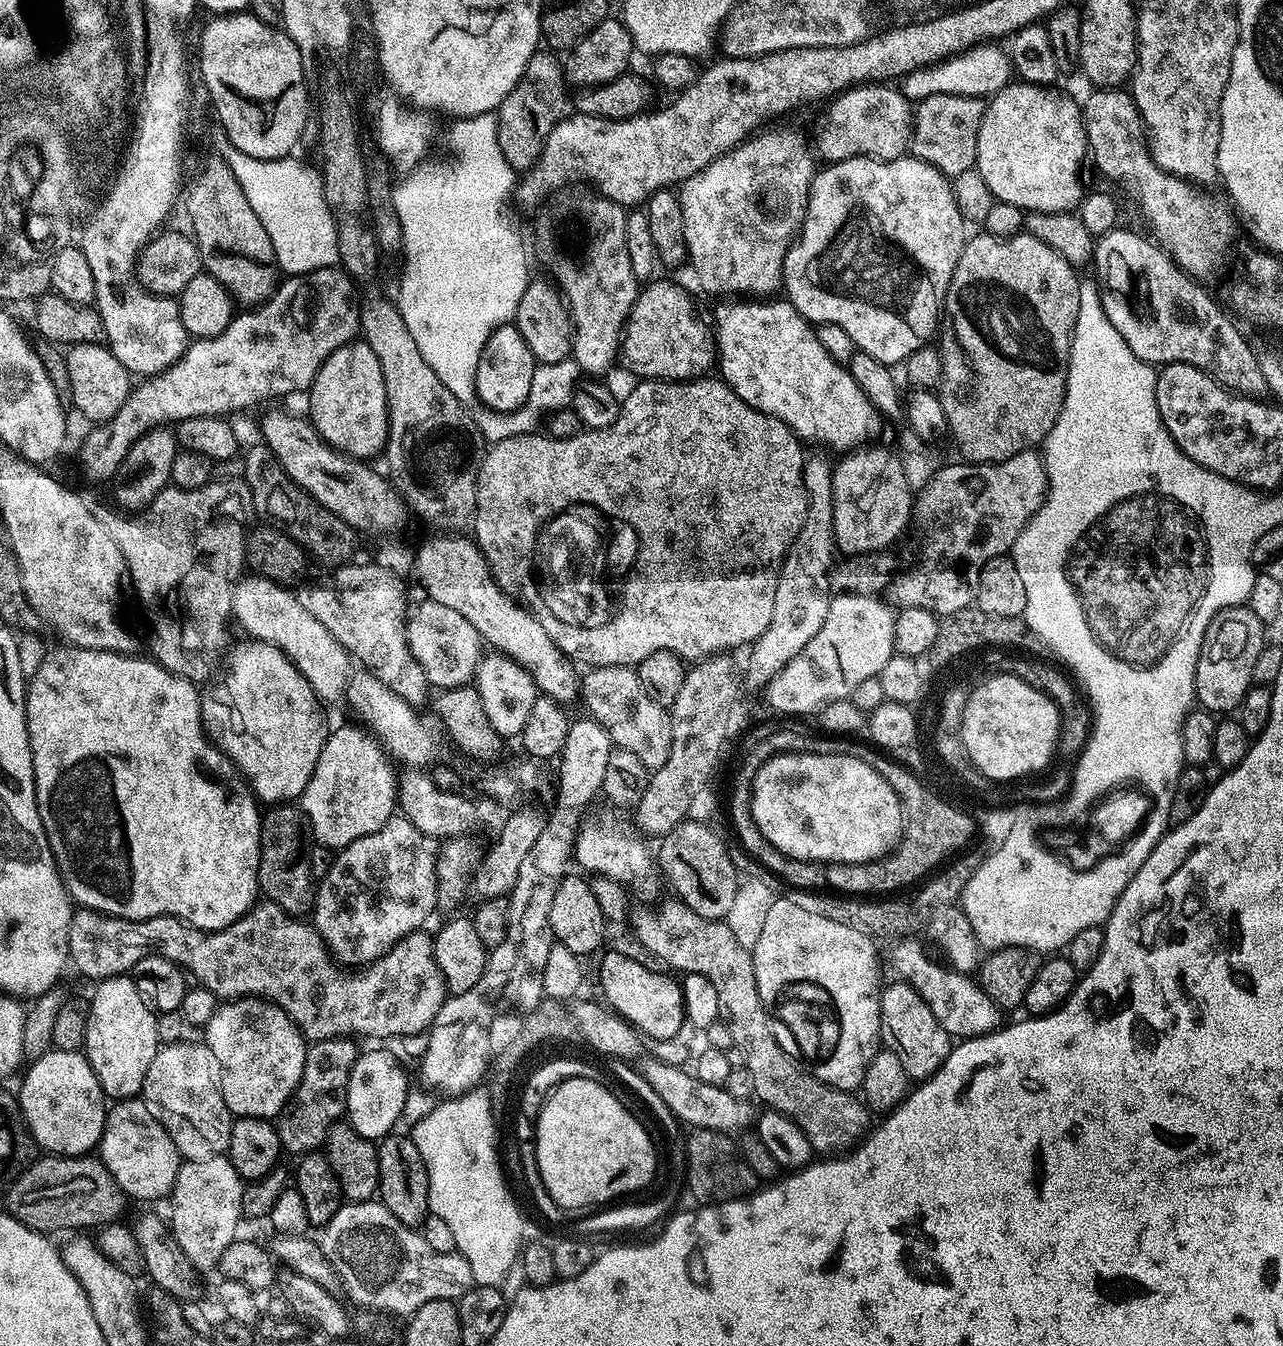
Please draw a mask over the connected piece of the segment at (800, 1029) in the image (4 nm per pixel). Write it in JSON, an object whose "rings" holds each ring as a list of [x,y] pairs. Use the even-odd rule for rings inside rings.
{"rings":[[[777,898],[764,920],[759,921],[758,928],[760,933],[756,936],[756,945],[750,948],[758,994],[771,1019],[788,1031],[777,1031],[778,1046],[782,1046],[786,1054],[806,1062],[812,1075],[831,1088],[841,1088],[843,1092],[859,1089],[864,1083],[866,1066],[881,1043],[882,960],[876,957],[873,937],[854,930],[854,926],[830,922],[830,918],[822,918],[822,914],[809,914],[790,898]]]}

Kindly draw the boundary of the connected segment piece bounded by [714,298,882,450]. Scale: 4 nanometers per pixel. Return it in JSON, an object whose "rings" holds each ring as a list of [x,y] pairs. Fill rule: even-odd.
{"rings":[[[736,298],[733,304],[720,304],[716,308],[716,332],[714,328],[714,352],[718,357],[718,368],[720,364],[719,375],[724,383],[729,384],[734,390],[734,394],[738,394],[738,398],[742,398],[742,402],[746,402],[751,408],[757,408],[760,412],[765,412],[771,416],[777,416],[778,419],[784,421],[787,428],[791,428],[801,441],[818,440],[826,444],[830,444],[834,448],[844,448],[843,450],[855,450],[861,446],[867,445],[868,440],[872,436],[872,431],[879,424],[882,424],[881,417],[878,415],[872,404],[865,398],[864,391],[856,385],[851,371],[845,365],[834,362],[834,358],[830,358],[826,354],[826,349],[822,346],[822,342],[818,342],[816,337],[816,328],[809,321],[804,319],[804,315],[789,304],[787,299],[772,300],[776,298],[768,298],[765,304],[759,304],[756,298]]]}

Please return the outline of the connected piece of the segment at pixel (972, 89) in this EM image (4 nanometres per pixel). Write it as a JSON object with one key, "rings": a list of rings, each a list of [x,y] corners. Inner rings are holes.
{"rings":[[[995,43],[978,44],[965,52],[943,60],[940,64],[931,64],[929,68],[919,68],[908,73],[899,81],[898,87],[910,102],[919,102],[927,96],[946,94],[947,96],[974,96],[991,98],[1003,88],[1008,87],[1013,79],[1012,64],[1008,61],[1008,53]]]}

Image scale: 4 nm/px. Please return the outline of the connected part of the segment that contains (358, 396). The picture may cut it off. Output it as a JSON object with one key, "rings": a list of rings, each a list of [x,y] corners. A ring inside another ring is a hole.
{"rings":[[[363,342],[343,344],[318,370],[312,387],[307,393],[308,408],[312,411],[310,423],[323,440],[336,449],[353,458],[368,458],[375,452],[383,453],[388,442],[388,403],[386,390],[382,382],[382,370],[378,366],[378,358],[374,358],[374,350]]]}

